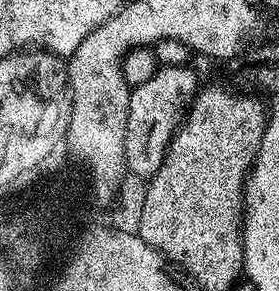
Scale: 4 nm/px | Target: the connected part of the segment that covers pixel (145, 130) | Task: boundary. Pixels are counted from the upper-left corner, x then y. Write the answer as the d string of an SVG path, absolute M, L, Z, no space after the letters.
M181 65L180 67L161 66L148 79L148 83L133 86L131 91L131 123L134 124L135 133L130 138L130 163L137 169L135 178L149 179L160 171L160 163L164 163L164 155L170 146L170 140L177 133L189 108L199 92L198 77L193 73L193 68Z

